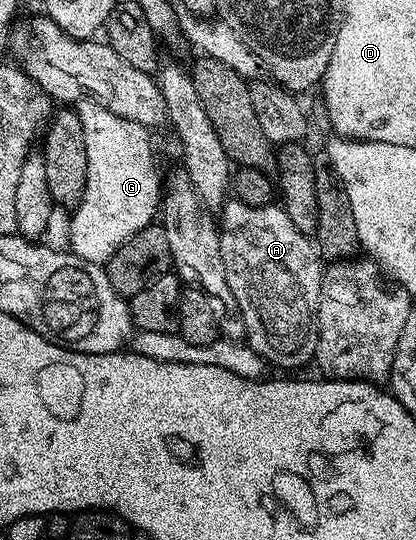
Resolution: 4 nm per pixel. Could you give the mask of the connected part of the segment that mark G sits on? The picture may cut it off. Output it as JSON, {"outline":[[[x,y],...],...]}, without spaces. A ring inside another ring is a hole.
{"outline":[[[89,98],[77,101],[76,111],[88,150],[88,174],[84,198],[70,217],[69,251],[93,264],[105,265],[132,234],[155,223],[164,184],[158,181],[158,168],[154,165],[151,129],[128,118],[120,118],[97,100]]]}

